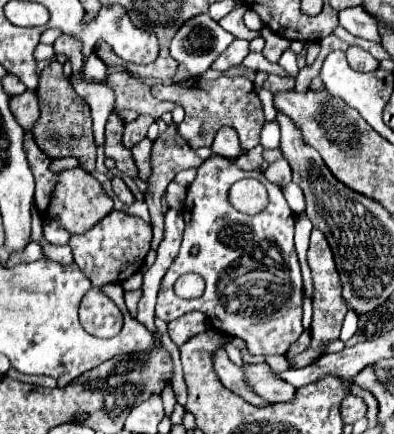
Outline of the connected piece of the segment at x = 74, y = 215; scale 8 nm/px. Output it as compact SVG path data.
M31 133L25 135L25 151L27 151L29 167L31 167L31 171L35 175L35 183L37 183L35 205L39 209L41 217L57 219L57 221L61 221L61 225L69 233L81 235L87 229L91 229L95 223L99 223L99 219L103 219L113 209L111 197L103 191L101 183L91 173L87 173L87 171L79 169L79 167L65 169L61 173L51 173L49 171L51 159L39 147L35 147L35 141L33 141Z

